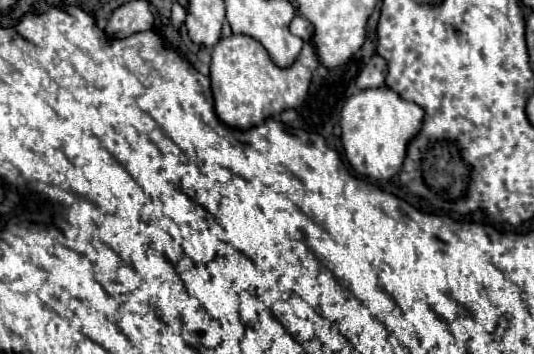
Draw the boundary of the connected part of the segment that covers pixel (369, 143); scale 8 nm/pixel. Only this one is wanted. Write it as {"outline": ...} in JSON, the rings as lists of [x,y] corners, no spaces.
{"outline":[[[391,88],[361,90],[359,94],[351,96],[347,100],[347,104],[343,106],[343,110],[341,110],[341,130],[343,130],[341,142],[343,142],[345,156],[347,156],[349,164],[351,164],[351,168],[355,172],[359,172],[361,176],[369,176],[373,180],[389,180],[389,178],[393,178],[401,170],[409,140],[415,136],[415,132],[419,132],[419,120],[423,120],[423,110],[417,104],[411,104],[411,102],[403,100]]]}

